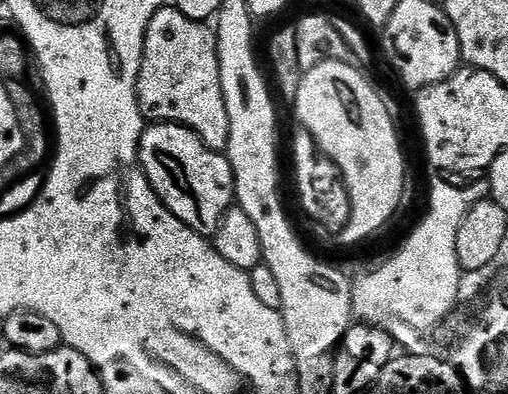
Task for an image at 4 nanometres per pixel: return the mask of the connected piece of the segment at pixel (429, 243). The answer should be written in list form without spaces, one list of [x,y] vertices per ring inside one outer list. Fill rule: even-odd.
[[[481,177],[470,187],[456,187],[453,183],[437,183],[429,191],[429,212],[425,220],[414,229],[405,244],[382,267],[369,271],[361,280],[353,283],[353,317],[362,323],[384,327],[394,344],[401,349],[417,349],[421,342],[452,313],[461,295],[463,272],[455,253],[455,237],[459,237],[459,225],[463,217],[481,199],[489,195],[489,180]]]

